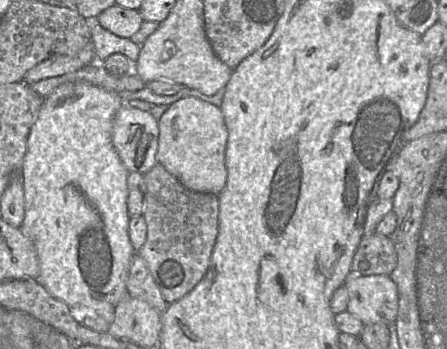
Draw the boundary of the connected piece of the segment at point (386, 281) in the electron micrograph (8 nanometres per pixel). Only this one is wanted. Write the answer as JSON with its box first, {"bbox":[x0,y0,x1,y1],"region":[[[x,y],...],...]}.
{"bbox":[343,274,398,325],"region":[[[349,274],[343,286],[349,297],[346,311],[364,325],[395,324],[398,290],[390,276]]]}

